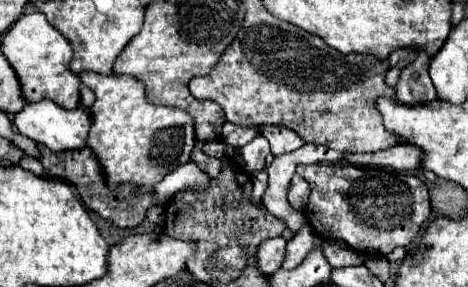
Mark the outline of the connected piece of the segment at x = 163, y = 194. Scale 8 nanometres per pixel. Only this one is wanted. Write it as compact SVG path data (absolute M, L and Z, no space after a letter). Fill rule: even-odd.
M189 161L181 167L177 167L173 173L165 175L165 179L153 187L153 191L155 191L153 197L159 201L167 201L183 189L191 189L195 185L205 187L207 183L209 183L209 175L203 173L193 161Z

